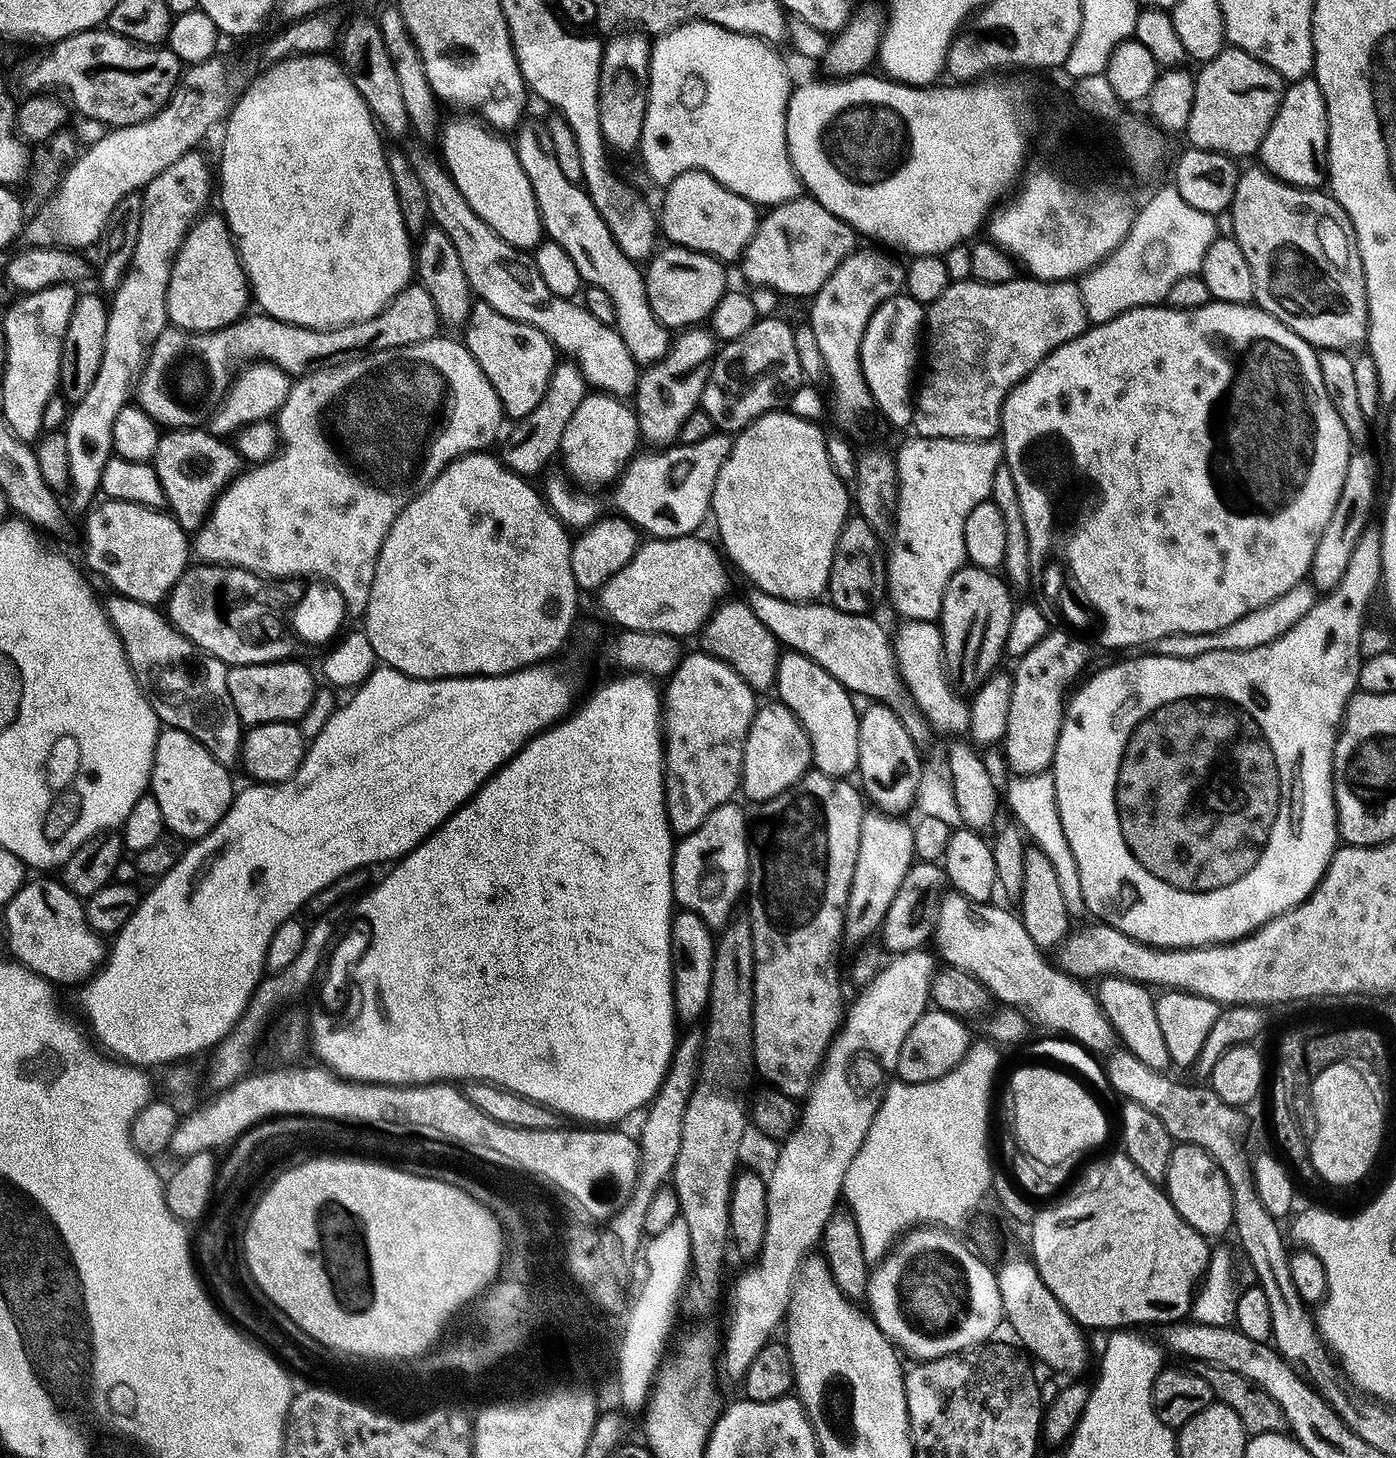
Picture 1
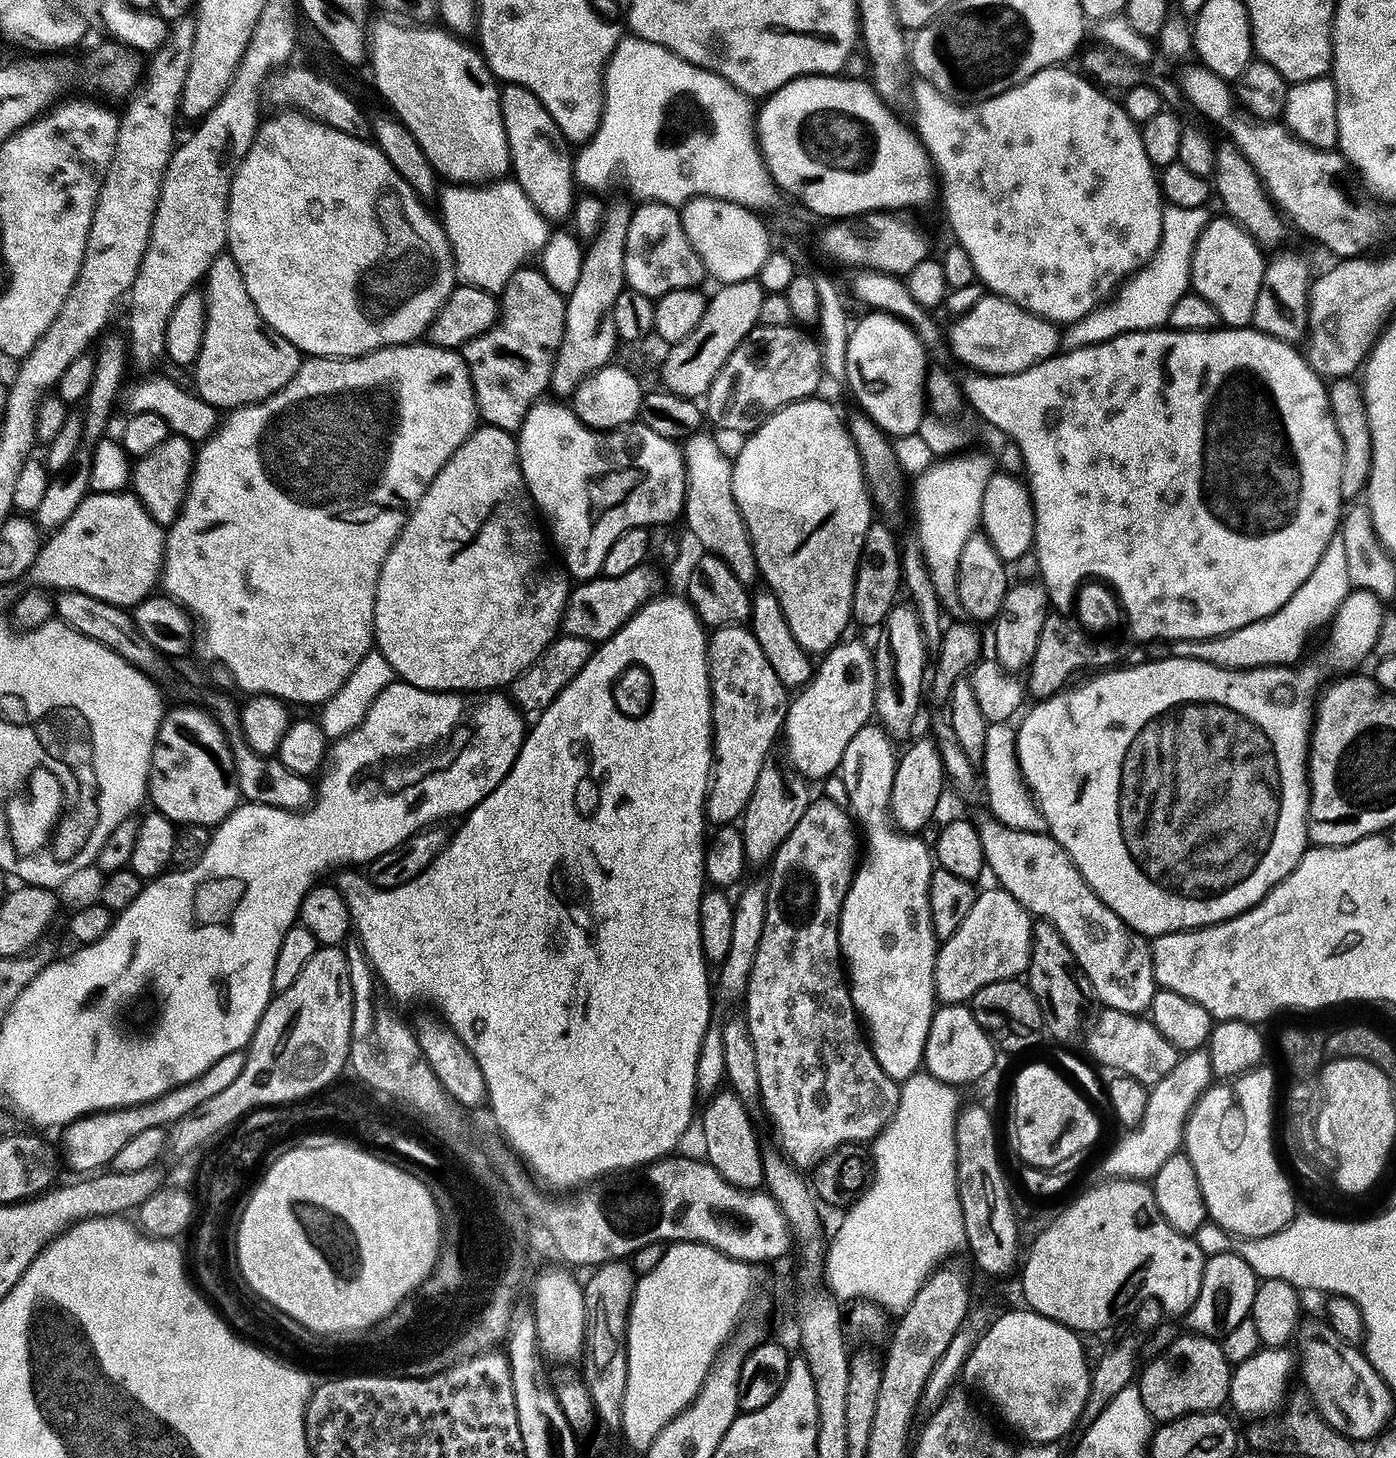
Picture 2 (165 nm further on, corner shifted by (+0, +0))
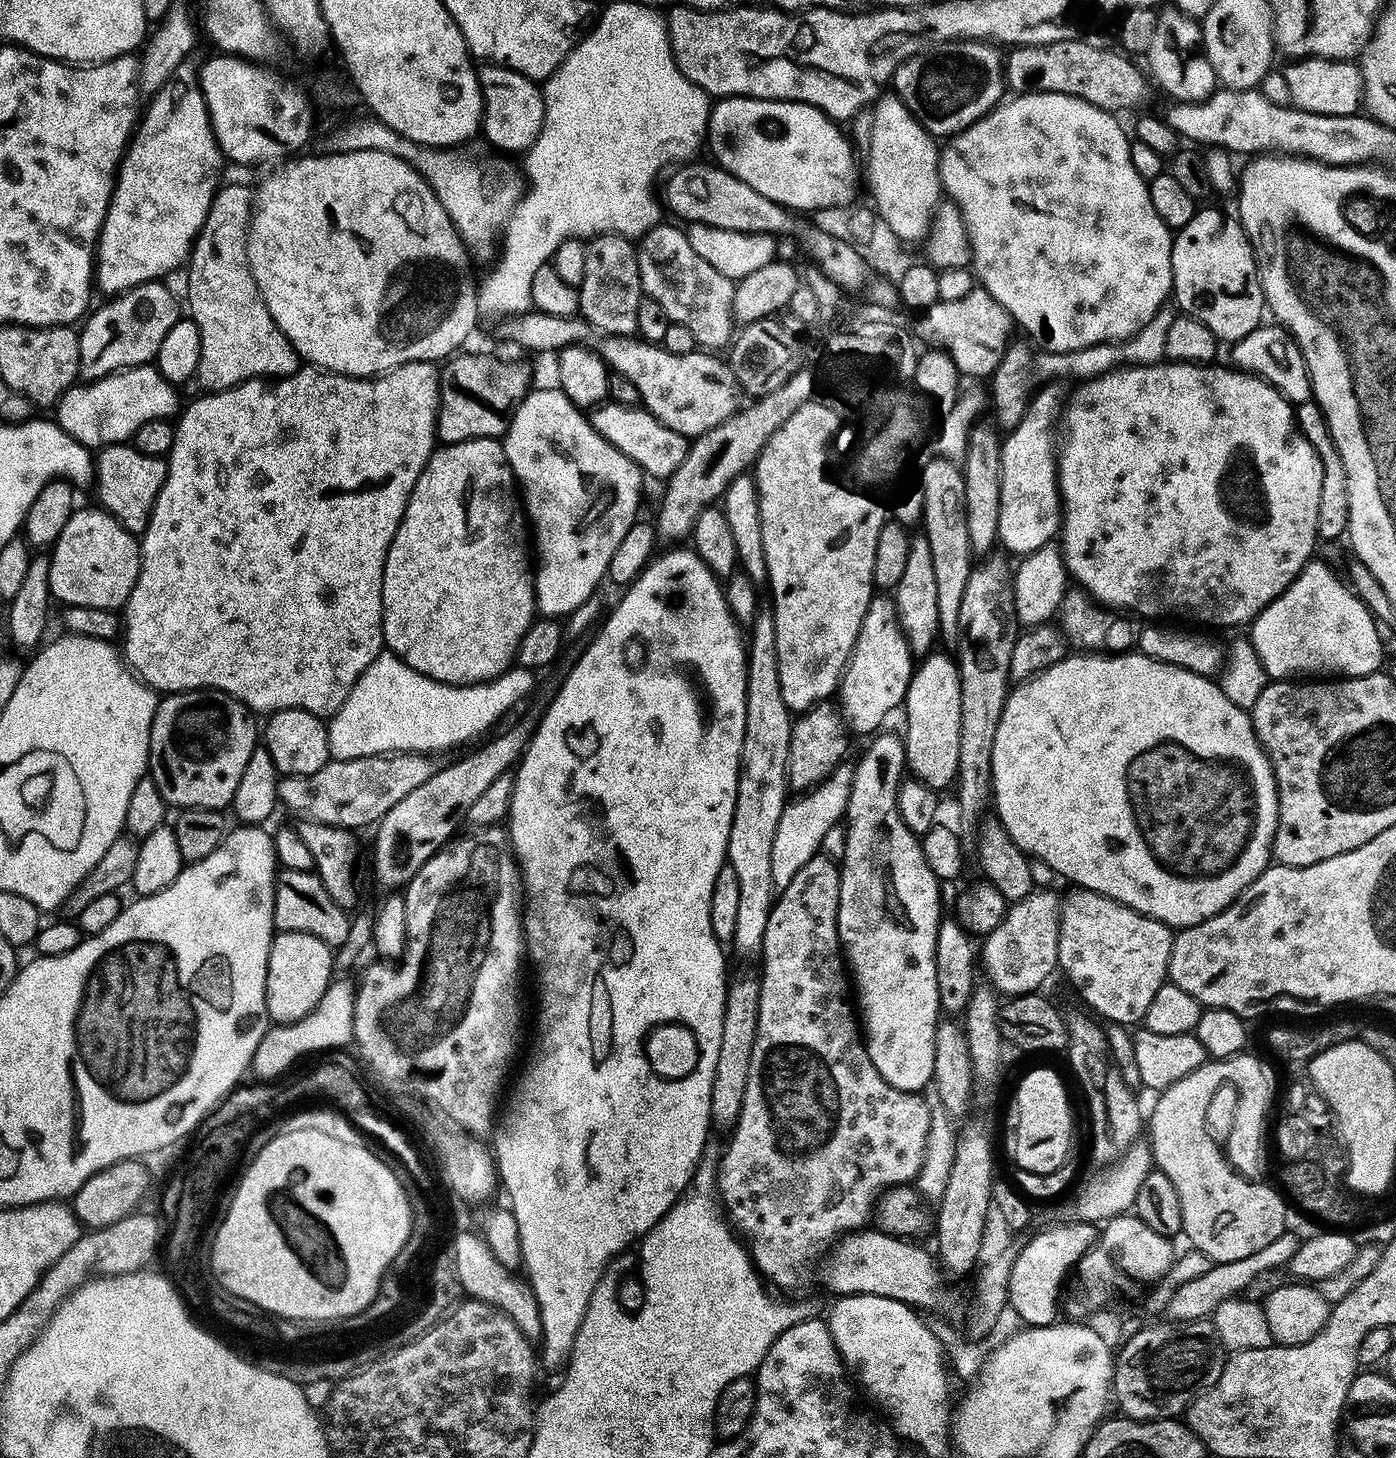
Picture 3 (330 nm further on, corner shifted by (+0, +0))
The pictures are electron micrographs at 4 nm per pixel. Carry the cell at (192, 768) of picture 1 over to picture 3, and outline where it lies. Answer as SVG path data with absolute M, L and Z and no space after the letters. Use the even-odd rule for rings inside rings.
M197 690L194 692L174 692L165 695L156 705L156 713L152 716L152 729L150 730L150 746L148 747L148 772L152 780L158 786L158 794L173 809L183 810L185 808L215 808L224 810L232 803L238 790L238 782L246 770L246 762L250 762L250 754L258 746L258 724L254 721L253 713L240 700L235 700L229 692L218 692L215 690Z

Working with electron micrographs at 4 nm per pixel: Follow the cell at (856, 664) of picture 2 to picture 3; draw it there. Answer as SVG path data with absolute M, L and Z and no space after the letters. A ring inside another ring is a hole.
M888 594L873 595L866 610L866 618L862 622L862 630L858 630L852 657L848 659L848 667L840 677L838 707L847 727L853 733L875 733L881 727L879 724L895 708L897 711L903 705L913 671L914 657L900 625L896 622L893 597Z

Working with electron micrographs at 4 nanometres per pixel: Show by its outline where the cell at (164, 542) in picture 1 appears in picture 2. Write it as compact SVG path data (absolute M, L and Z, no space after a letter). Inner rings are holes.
M131 491L92 492L80 503L78 510L74 510L70 519L61 528L55 529L53 536L56 537L41 543L40 553L34 558L27 579L44 590L52 590L52 587L56 590L78 590L93 598L102 598L102 602L131 610L153 595L155 588L152 587L161 583L165 535L165 529L150 518L140 499Z

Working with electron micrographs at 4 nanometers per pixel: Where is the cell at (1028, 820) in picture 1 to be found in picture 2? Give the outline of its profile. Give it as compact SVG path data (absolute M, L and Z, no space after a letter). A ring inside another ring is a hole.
M1011 723L988 724L985 754L982 763L982 792L988 795L991 819L1002 822L1014 830L1044 832L1046 825L1040 806L1032 798L1020 774L1020 761L1016 759L1016 728Z

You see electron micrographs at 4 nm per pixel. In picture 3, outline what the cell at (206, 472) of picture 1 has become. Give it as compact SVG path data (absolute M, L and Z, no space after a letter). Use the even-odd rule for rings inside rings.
M131 443L109 444L99 449L94 460L94 489L99 507L117 520L127 532L143 534L148 525L158 490L166 482L168 462L162 456L147 456Z

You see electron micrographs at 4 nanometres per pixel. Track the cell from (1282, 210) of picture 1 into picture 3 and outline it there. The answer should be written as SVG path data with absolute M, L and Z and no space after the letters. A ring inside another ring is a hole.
M1085 39L1021 45L1005 59L1005 85L1016 94L1030 91L1070 94L1113 114L1142 105L1152 91L1147 75L1127 55Z

